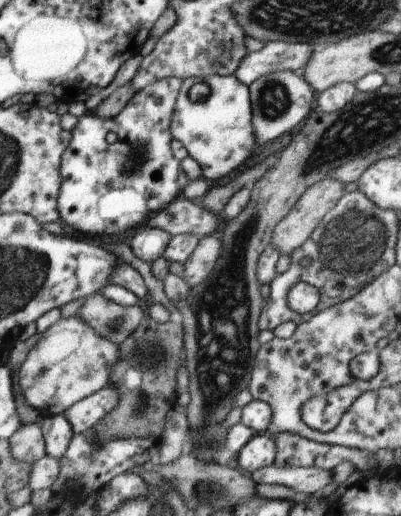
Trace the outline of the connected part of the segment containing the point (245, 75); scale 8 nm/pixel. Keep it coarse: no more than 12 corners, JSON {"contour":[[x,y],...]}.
{"contour":[[268,41],[242,58],[235,76],[250,86],[276,70],[303,71],[306,42]]}

